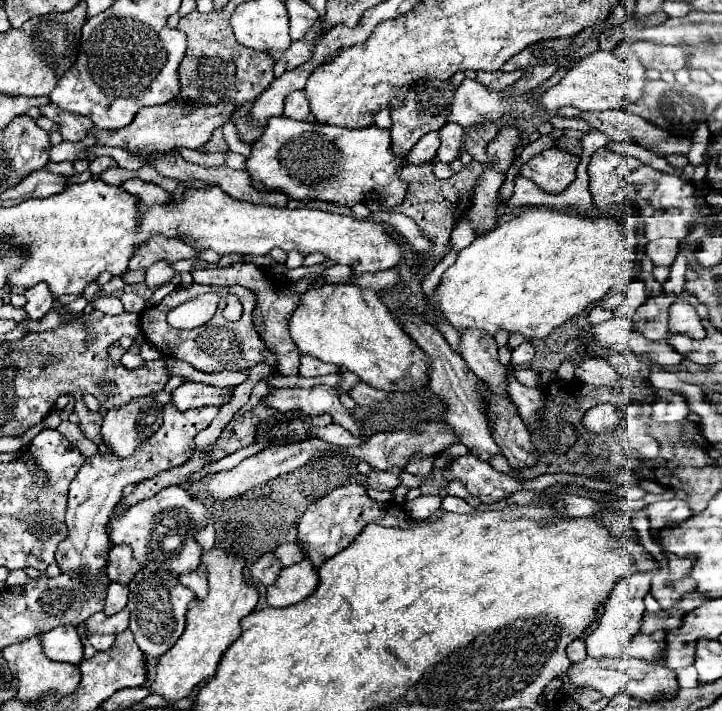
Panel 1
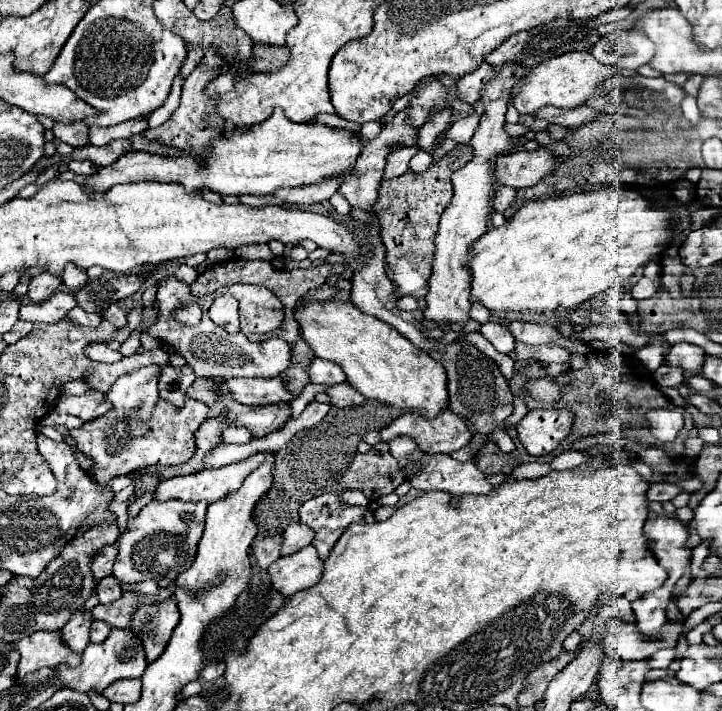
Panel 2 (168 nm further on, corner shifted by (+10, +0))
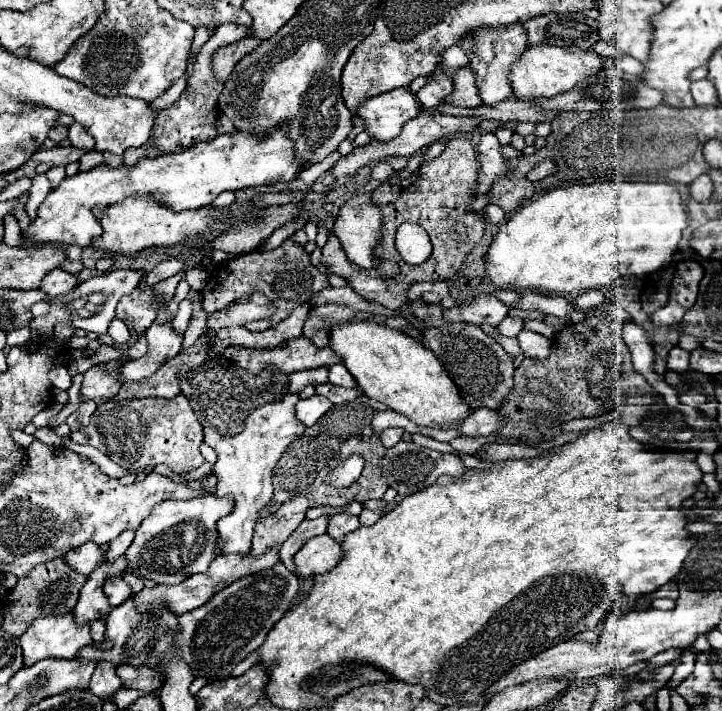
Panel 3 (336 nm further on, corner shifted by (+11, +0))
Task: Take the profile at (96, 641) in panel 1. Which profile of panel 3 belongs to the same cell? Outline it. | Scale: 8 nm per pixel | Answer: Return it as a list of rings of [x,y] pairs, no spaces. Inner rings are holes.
[[[93,620],[91,624],[91,638],[97,644],[105,644],[105,648],[109,648],[109,642],[105,642],[105,624],[101,620]]]

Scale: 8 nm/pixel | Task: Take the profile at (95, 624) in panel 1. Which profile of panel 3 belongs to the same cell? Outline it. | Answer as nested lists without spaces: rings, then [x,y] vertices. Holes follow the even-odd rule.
[[[275,548],[275,550],[267,552],[267,554],[261,554],[261,556],[251,556],[251,554],[249,554],[249,556],[237,556],[237,554],[217,556],[217,558],[211,562],[211,566],[209,566],[207,572],[203,572],[203,574],[193,574],[193,576],[189,576],[185,582],[181,582],[181,584],[177,584],[177,586],[155,586],[155,588],[151,588],[151,590],[149,590],[149,588],[143,588],[141,592],[133,594],[137,612],[141,612],[141,614],[147,612],[147,608],[149,608],[151,604],[163,604],[163,606],[165,606],[167,610],[171,610],[175,616],[181,616],[181,614],[185,614],[185,612],[191,612],[191,610],[199,608],[199,606],[203,606],[213,594],[217,594],[217,592],[221,592],[223,588],[231,586],[233,582],[241,580],[241,576],[253,576],[253,574],[257,574],[257,572],[263,572],[263,570],[273,568],[273,566],[279,562],[277,550],[279,550],[279,548]]]

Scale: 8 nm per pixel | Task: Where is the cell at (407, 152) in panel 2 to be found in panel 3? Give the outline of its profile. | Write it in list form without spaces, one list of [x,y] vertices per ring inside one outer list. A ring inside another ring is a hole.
[[[377,162],[375,168],[373,168],[373,172],[371,172],[371,178],[377,180],[377,182],[383,182],[383,180],[387,180],[393,172],[395,172],[395,170],[393,170],[387,162]]]

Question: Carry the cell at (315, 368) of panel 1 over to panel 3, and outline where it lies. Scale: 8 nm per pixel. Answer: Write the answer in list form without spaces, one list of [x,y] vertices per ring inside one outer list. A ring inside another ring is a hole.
[[[343,364],[329,366],[329,382],[337,384],[337,386],[345,386],[345,388],[353,388],[355,386],[353,376],[347,372],[347,368]]]

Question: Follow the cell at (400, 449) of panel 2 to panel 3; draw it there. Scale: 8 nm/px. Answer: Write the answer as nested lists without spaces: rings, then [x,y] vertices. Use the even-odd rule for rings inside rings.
[[[387,428],[387,430],[383,430],[379,434],[381,442],[385,444],[385,448],[393,448],[401,440],[401,436],[403,436],[403,428]]]

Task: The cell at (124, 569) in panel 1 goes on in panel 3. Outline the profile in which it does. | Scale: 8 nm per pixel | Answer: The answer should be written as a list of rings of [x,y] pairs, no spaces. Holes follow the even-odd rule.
[[[85,542],[81,548],[75,548],[73,552],[65,554],[65,562],[69,562],[77,572],[89,576],[101,562],[105,560],[105,552],[99,548],[99,544]]]

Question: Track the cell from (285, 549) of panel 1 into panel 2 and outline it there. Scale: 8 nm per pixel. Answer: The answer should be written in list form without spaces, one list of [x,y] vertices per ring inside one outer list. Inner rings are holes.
[[[294,522],[286,528],[284,532],[284,544],[282,544],[282,556],[290,556],[294,552],[298,552],[300,548],[308,546],[314,540],[314,532],[312,528],[306,528],[306,524],[302,522]]]

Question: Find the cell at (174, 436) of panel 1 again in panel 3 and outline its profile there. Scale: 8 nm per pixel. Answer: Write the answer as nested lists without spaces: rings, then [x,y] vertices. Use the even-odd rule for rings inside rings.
[[[179,394],[171,400],[143,398],[143,400],[109,400],[91,416],[91,424],[69,436],[73,442],[91,444],[103,450],[117,464],[133,464],[133,468],[147,468],[167,464],[173,472],[189,472],[203,464],[199,446],[203,442],[203,426],[197,420],[189,400]]]

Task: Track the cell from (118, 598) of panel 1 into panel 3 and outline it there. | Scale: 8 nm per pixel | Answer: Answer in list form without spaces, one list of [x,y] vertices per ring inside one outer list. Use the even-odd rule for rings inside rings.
[[[113,576],[113,578],[107,578],[105,580],[105,586],[103,586],[103,592],[109,600],[109,604],[115,608],[115,606],[121,606],[129,596],[131,596],[131,588],[123,582],[121,576]]]

